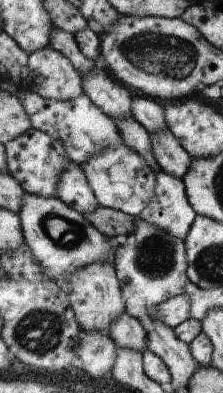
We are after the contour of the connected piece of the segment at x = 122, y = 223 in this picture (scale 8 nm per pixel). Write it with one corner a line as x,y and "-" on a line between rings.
99,205
93,212
84,214
89,223
97,227
105,236
119,236
124,234
128,236
134,227
134,218
132,215
111,207

